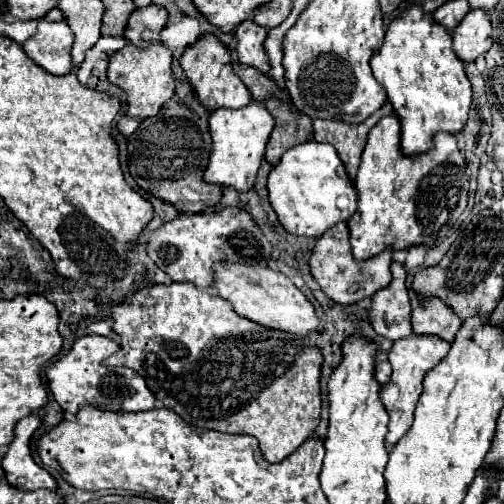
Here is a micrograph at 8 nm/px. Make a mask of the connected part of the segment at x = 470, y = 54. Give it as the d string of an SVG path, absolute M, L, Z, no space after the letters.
M469 10L453 30L453 50L463 62L473 62L491 48L491 14L487 10Z

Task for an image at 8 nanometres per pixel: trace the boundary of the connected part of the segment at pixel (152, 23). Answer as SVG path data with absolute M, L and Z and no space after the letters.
M149 4L145 8L137 8L135 14L129 18L129 26L125 32L125 38L131 40L133 46L145 48L149 46L147 42L159 42L161 30L165 28L169 18L169 12L163 6Z

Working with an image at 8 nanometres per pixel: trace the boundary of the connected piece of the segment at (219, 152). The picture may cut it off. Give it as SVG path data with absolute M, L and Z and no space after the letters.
M251 102L239 110L229 110L229 108L213 110L209 116L213 150L203 178L213 184L233 186L239 192L253 188L273 126L275 126L275 118L267 110L265 102Z

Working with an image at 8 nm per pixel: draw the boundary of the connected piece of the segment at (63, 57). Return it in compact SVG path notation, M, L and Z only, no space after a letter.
M39 20L39 32L23 44L25 54L45 68L53 76L65 76L73 70L71 46L73 46L73 30L67 22L43 22Z

